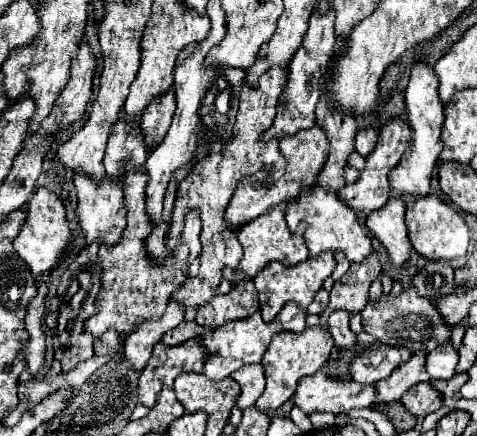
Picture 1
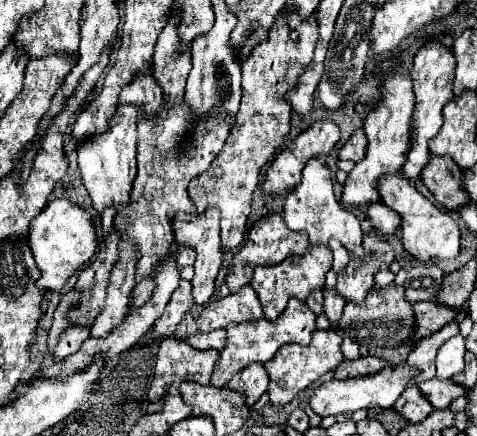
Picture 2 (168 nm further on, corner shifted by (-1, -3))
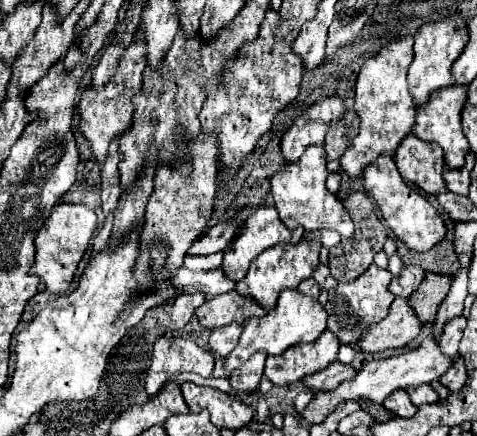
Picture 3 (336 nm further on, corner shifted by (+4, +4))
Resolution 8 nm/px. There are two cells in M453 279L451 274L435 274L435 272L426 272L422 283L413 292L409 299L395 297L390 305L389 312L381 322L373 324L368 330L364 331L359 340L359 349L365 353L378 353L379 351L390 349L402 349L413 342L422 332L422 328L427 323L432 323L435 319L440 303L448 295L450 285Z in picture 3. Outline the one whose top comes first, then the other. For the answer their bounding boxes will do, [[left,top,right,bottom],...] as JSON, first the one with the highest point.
[[408,272,453,325],[359,297,424,353]]

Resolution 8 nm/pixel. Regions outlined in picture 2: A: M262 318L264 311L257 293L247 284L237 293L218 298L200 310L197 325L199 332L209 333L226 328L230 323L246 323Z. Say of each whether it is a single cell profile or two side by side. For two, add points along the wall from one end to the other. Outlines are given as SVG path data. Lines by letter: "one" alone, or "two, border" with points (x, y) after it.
A: one

